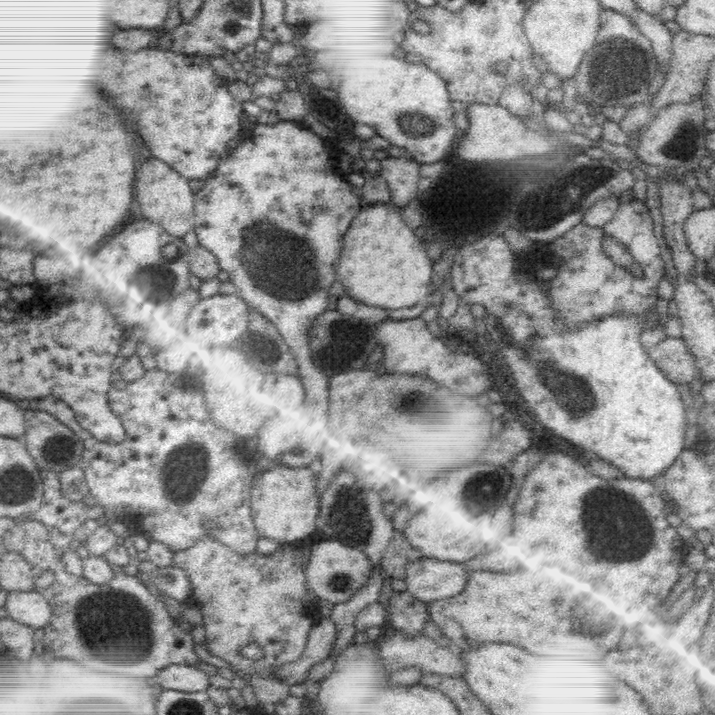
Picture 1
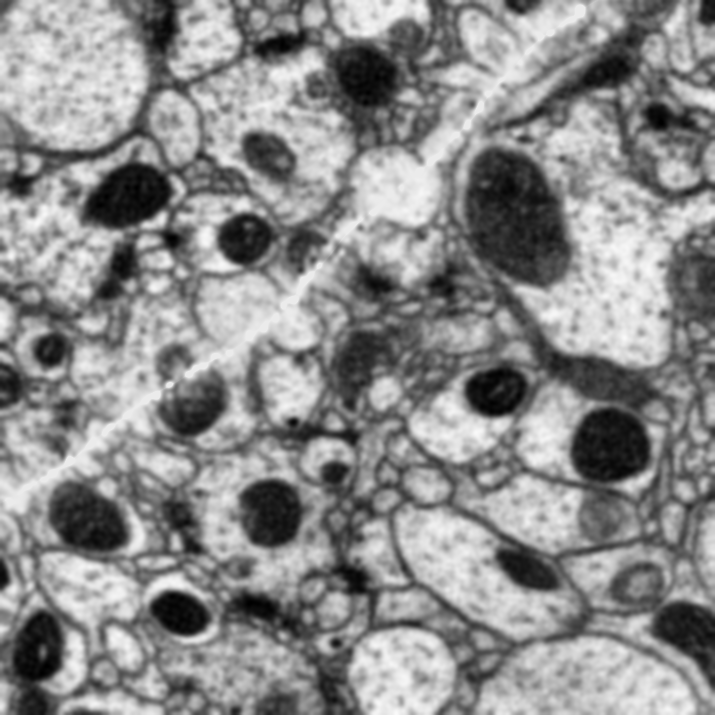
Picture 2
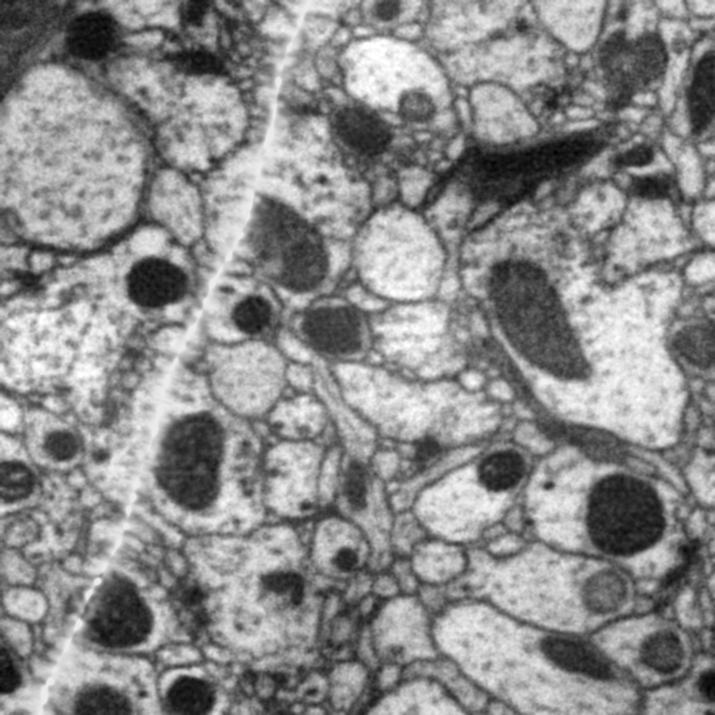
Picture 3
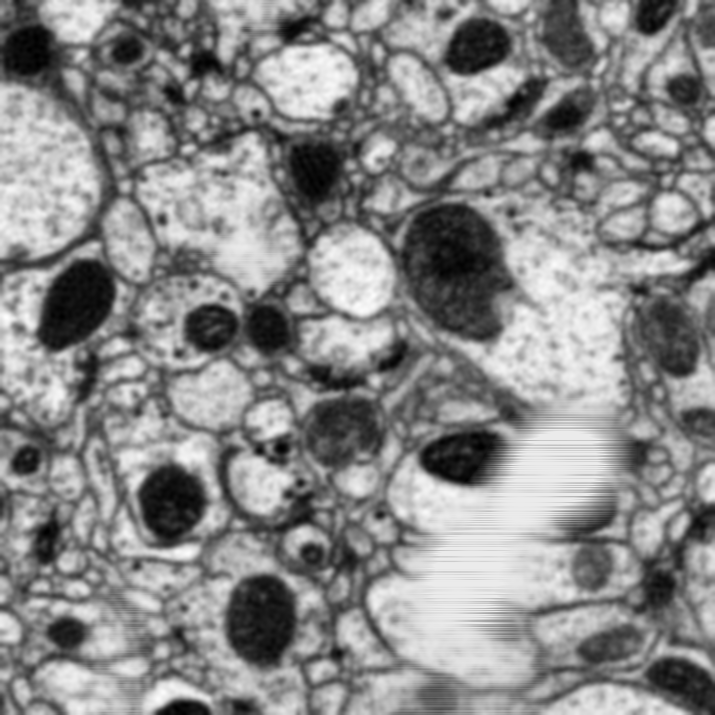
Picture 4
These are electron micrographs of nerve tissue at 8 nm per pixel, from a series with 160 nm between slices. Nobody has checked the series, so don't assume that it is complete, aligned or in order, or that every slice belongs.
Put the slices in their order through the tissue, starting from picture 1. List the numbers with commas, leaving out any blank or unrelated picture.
1, 3, 2, 4

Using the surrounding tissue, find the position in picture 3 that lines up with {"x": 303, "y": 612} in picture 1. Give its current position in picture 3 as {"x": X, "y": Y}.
{"x": 312, "y": 593}

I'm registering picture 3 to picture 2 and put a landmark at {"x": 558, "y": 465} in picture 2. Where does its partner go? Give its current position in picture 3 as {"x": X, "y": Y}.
{"x": 564, "y": 536}

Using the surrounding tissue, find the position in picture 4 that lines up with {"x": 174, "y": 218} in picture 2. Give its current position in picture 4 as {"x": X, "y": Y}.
{"x": 141, "y": 315}

